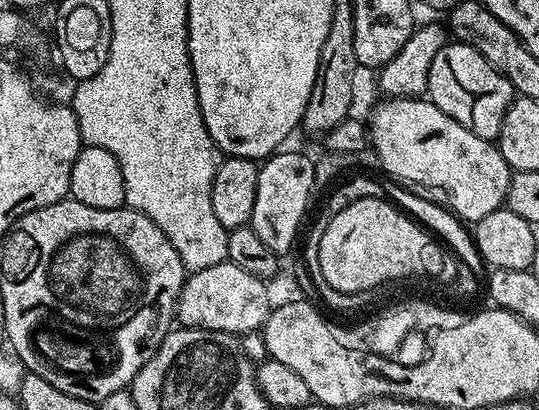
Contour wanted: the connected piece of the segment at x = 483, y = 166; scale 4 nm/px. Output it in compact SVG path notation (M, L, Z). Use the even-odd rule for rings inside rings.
M428 98L382 101L367 117L368 143L389 178L445 192L448 207L465 222L482 220L503 207L511 169L494 141L471 134L467 126L443 114Z

